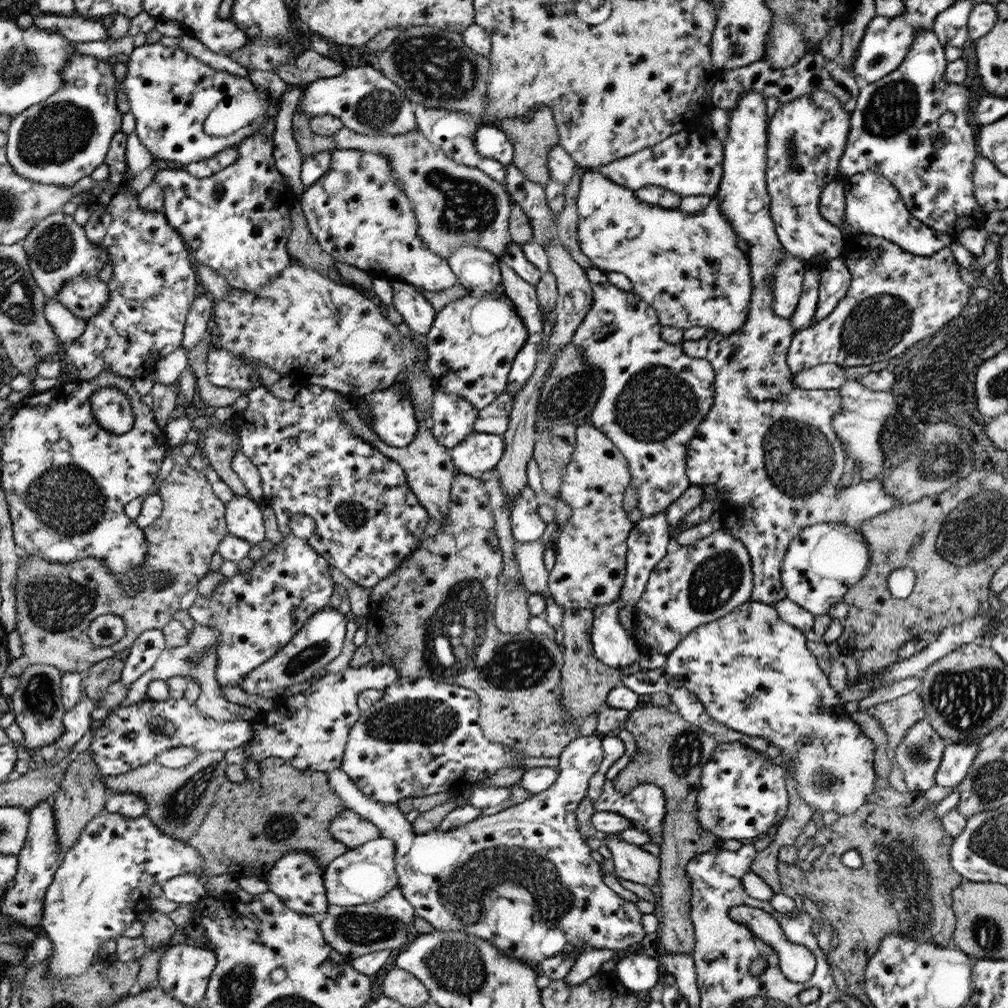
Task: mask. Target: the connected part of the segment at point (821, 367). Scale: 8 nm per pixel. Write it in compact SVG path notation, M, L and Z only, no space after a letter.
M819 364L814 368L793 374L793 383L802 390L832 390L840 389L845 382L851 380L846 376L845 367L837 364Z

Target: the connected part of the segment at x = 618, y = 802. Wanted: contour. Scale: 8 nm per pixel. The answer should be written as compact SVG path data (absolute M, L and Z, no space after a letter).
M624 728L618 730L615 735L620 738L620 741L624 743L625 751L620 758L608 769L605 776L602 792L597 799L593 800L593 805L596 811L602 812L616 812L628 818L632 828L636 830L643 830L646 834L649 834L653 838L653 842L659 847L663 843L663 823L666 816L666 801L663 790L656 786L653 781L641 782L633 787L629 792L620 792L616 790L614 786L614 779L616 775L633 760L633 756L638 753L636 741L633 738L633 734L630 734L628 730Z

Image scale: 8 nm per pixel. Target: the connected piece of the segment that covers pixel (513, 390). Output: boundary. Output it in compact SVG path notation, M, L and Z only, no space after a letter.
M529 340L518 351L511 366L510 384L505 391L510 397L516 397L520 388L524 387L524 383L530 380L537 365L538 351L538 342L536 340Z

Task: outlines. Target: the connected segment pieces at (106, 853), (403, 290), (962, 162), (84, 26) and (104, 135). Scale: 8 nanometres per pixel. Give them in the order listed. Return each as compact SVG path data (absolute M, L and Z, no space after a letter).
M105 811L95 816L80 834L76 844L60 860L59 870L47 890L41 930L53 946L53 955L47 959L50 967L48 977L61 980L88 972L106 940L120 938L126 928L139 924L138 916L150 909L150 901L153 899L150 888L154 884L162 884L184 874L200 877L204 863L195 847L160 830L145 814L138 818L128 818Z
M389 280L393 288L392 305L403 316L404 328L410 335L428 334L436 313L430 302L406 281Z
M919 28L917 34L915 34L915 39L913 40L912 46L908 51L908 54L904 57L902 64L898 68L880 78L880 80L866 84L859 89L859 95L857 98L856 109L850 112L850 130L848 130L848 141L846 141L846 149L844 150L844 155L840 157L840 164L838 166L838 172L843 178L852 177L853 175L871 171L872 173L880 174L884 179L888 180L898 194L900 198L904 201L906 208L917 218L920 222L927 224L930 228L935 231L940 231L944 234L949 234L956 236L964 230L964 228L980 228L985 226L985 221L988 219L988 213L984 212L983 208L978 204L974 194L974 180L972 180L973 173L975 171L976 157L978 157L978 152L976 152L976 128L971 119L970 114L970 100L972 96L970 95L970 90L964 85L960 84L950 84L945 77L945 72L947 69L947 64L949 62L945 59L945 47L940 44L938 37L932 30L923 30Z
M35 11L33 24L43 27L43 30L59 31L64 38L74 43L106 41L108 36L99 18L58 16Z
M78 54L63 66L63 78L66 83L58 92L51 94L40 102L24 110L18 116L11 118L10 128L6 131L9 136L7 144L7 159L20 178L40 184L52 184L64 188L72 188L93 173L107 160L111 149L112 138L122 126L122 112L116 108L116 78L114 78L115 61L94 58L92 55Z

